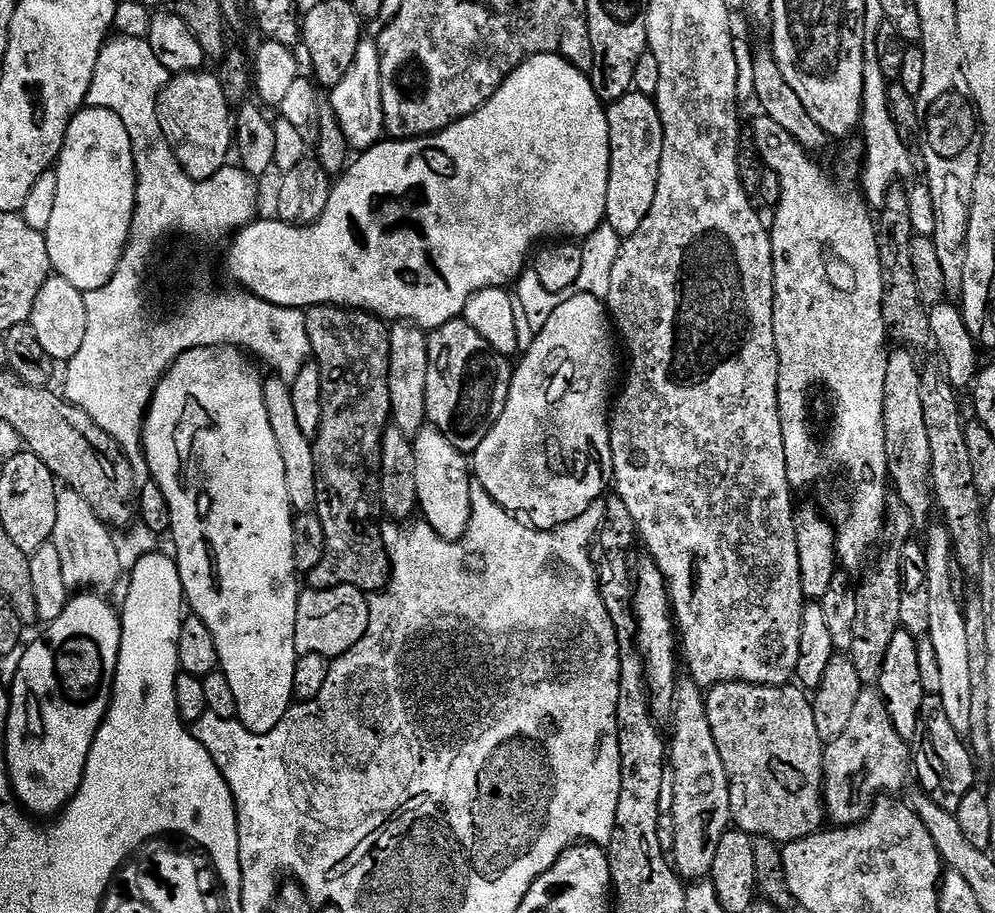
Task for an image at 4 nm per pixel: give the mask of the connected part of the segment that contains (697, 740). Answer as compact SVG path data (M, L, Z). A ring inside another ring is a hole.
M691 678L677 679L676 707L670 717L670 724L673 724L672 736L670 732L670 811L674 818L674 850L670 856L680 879L685 882L703 881L711 877L718 842L722 842L722 834L730 831L732 824L726 766L722 762L722 754L718 754L718 746L714 746L714 734L710 734L710 718L706 718L705 699L705 689L699 688Z

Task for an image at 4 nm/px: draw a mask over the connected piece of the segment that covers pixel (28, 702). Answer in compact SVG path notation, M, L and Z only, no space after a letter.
M76 594L71 597L62 610L62 614L52 624L47 625L44 633L31 645L24 649L22 666L18 666L18 674L12 679L10 685L10 699L8 702L8 729L2 746L6 750L8 759L8 776L12 779L12 791L16 793L16 799L25 812L36 818L52 818L63 812L64 807L74 798L78 786L84 777L88 755L92 749L94 738L102 726L102 722L108 713L108 707L112 704L112 683L116 680L116 667L118 666L118 645L122 642L122 626L120 625L120 612L112 609L100 594Z

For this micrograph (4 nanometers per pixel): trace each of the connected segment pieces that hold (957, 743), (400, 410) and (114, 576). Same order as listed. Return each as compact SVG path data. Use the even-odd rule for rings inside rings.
M925 695L920 711L920 721L914 741L914 776L920 779L925 793L932 797L932 801L942 810L955 813L962 802L962 798L977 783L973 755L966 743L965 737L950 726L950 718L946 718L946 710L942 708L939 695Z
M396 322L388 333L390 338L390 406L391 423L406 435L415 437L428 424L426 414L426 370L430 370L429 333L411 322Z
M73 488L57 491L58 518L54 522L54 534L50 543L58 546L62 557L62 578L70 590L104 590L112 588L120 580L122 569L118 562L117 537L109 525L103 524L94 514L90 502Z

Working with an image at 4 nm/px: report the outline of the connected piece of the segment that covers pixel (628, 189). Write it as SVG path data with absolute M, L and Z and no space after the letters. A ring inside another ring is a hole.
M635 90L607 105L608 129L610 130L610 186L606 186L606 214L604 219L617 231L620 237L627 238L642 226L650 206L654 206L654 190L658 190L658 170L664 153L664 131L656 101Z

